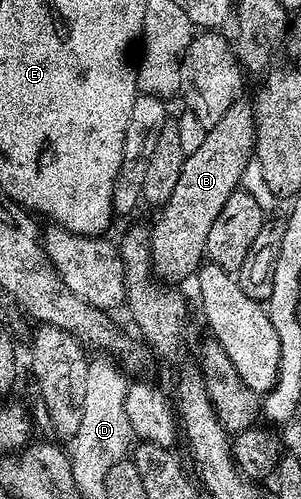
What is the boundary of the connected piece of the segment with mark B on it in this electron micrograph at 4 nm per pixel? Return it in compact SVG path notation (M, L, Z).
M240 101L231 106L229 113L225 113L225 117L217 121L217 125L207 128L205 141L193 153L187 155L185 165L181 165L181 178L177 180L169 201L161 204L160 211L163 212L160 213L155 228L150 228L151 270L162 282L168 285L183 285L179 283L185 282L190 275L192 278L203 266L207 254L209 229L213 226L213 221L217 221L217 216L221 214L225 201L229 201L234 191L240 190L245 169L254 158L255 109L250 102Z

